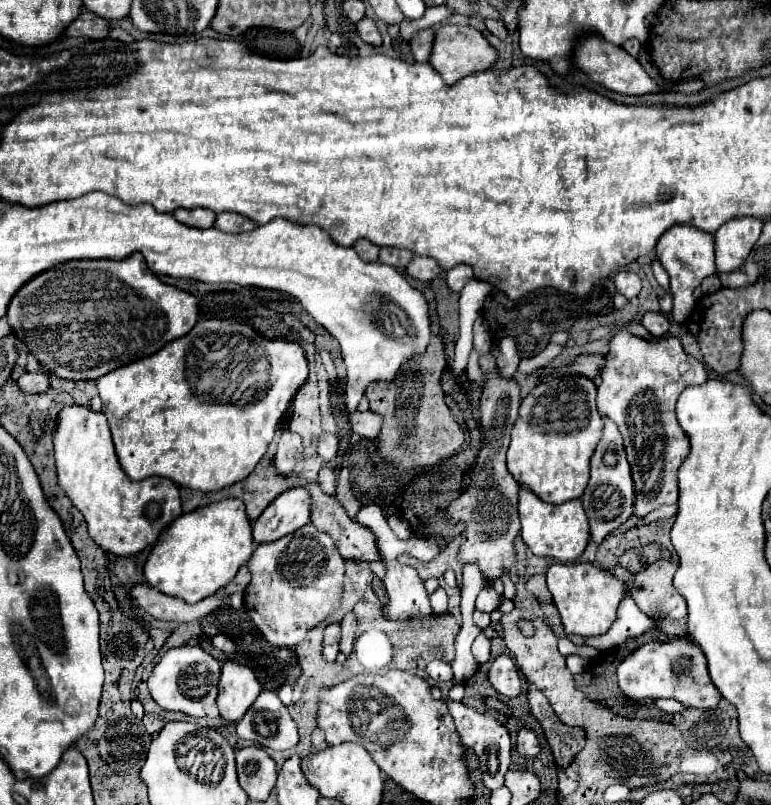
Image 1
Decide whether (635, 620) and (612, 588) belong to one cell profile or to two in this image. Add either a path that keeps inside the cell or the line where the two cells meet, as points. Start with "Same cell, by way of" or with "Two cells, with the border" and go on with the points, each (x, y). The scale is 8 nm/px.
Two cells, with the border (586, 639), (600, 636), (611, 629), (616, 620), (619, 604), (624, 596), (624, 582), (616, 578), (608, 569)

